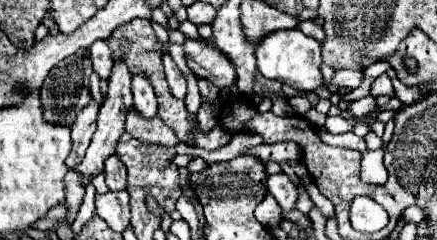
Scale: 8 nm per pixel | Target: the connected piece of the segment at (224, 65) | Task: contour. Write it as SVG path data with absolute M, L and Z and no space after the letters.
M186 39L184 53L188 67L198 75L210 79L218 89L230 87L236 83L236 67L230 65L226 55L218 51L208 39Z

